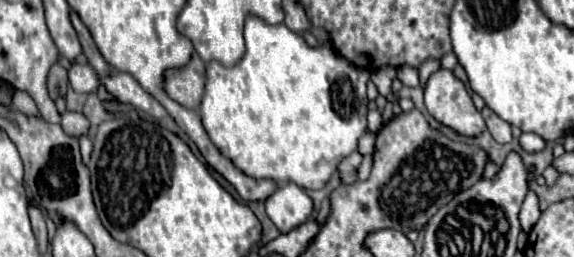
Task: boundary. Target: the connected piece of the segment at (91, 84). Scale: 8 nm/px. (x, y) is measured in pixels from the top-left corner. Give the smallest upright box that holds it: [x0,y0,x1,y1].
[68,63,100,93]

